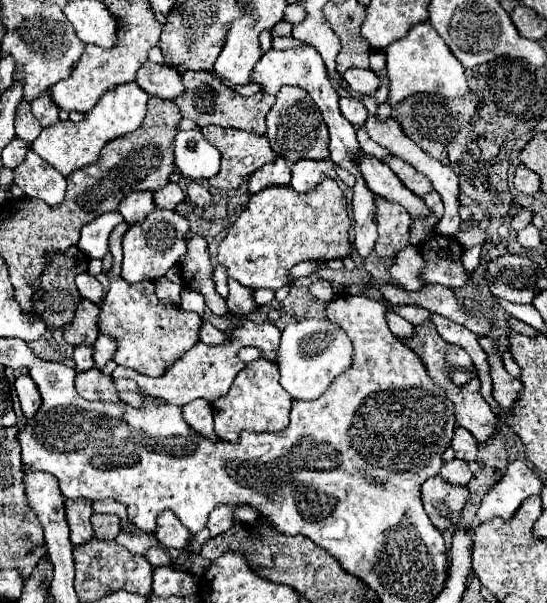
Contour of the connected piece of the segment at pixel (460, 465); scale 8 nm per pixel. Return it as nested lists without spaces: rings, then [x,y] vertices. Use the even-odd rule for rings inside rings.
[[[453,459],[451,463],[445,463],[439,471],[441,477],[445,477],[445,483],[455,483],[455,485],[467,485],[471,479],[471,471],[467,461],[461,459]]]

